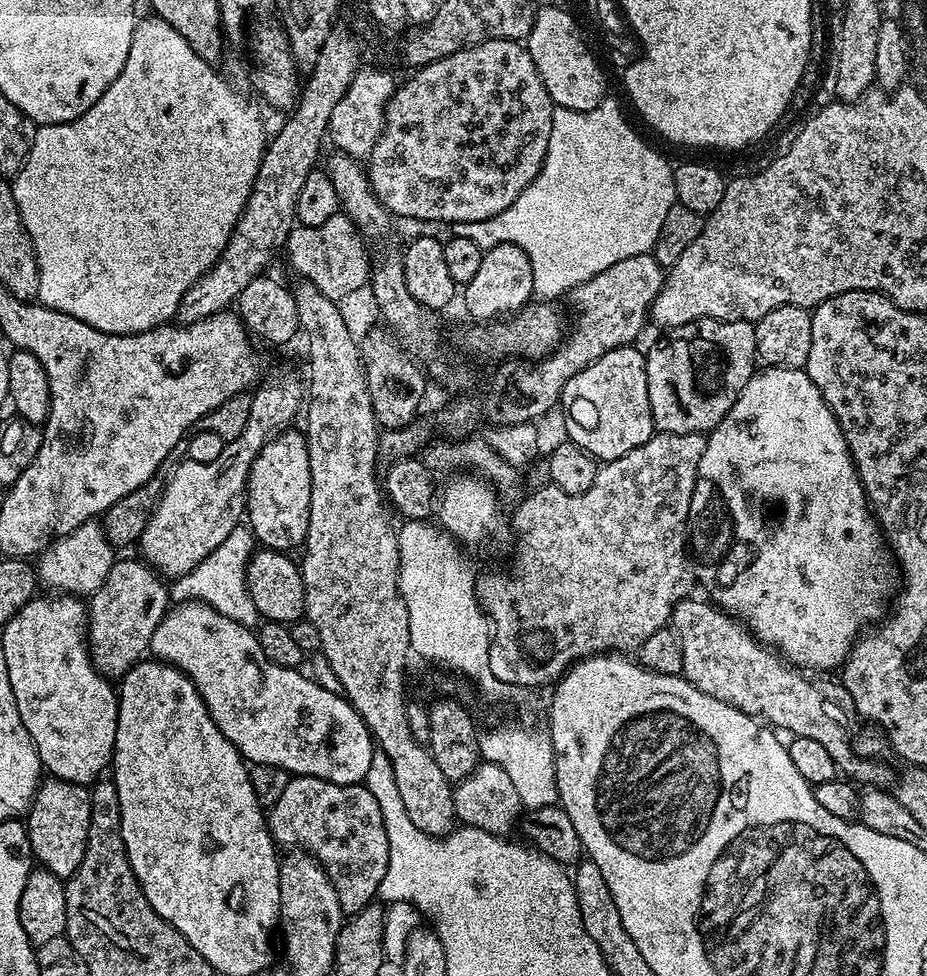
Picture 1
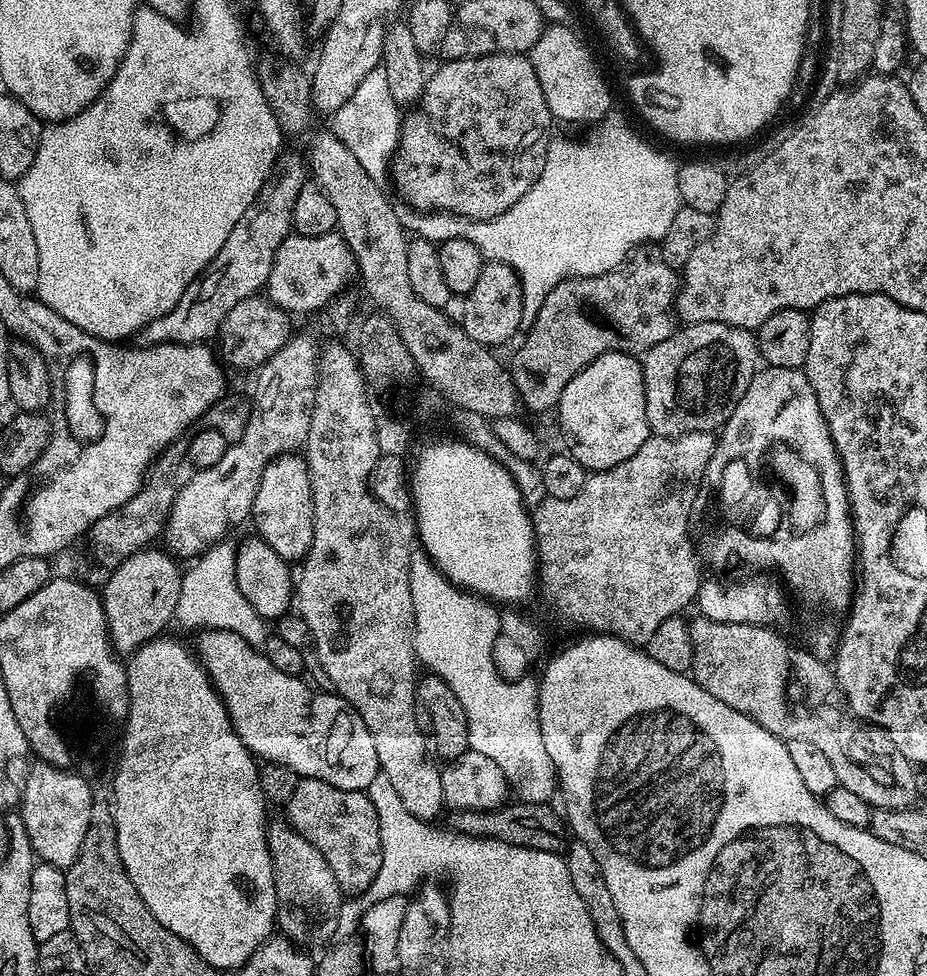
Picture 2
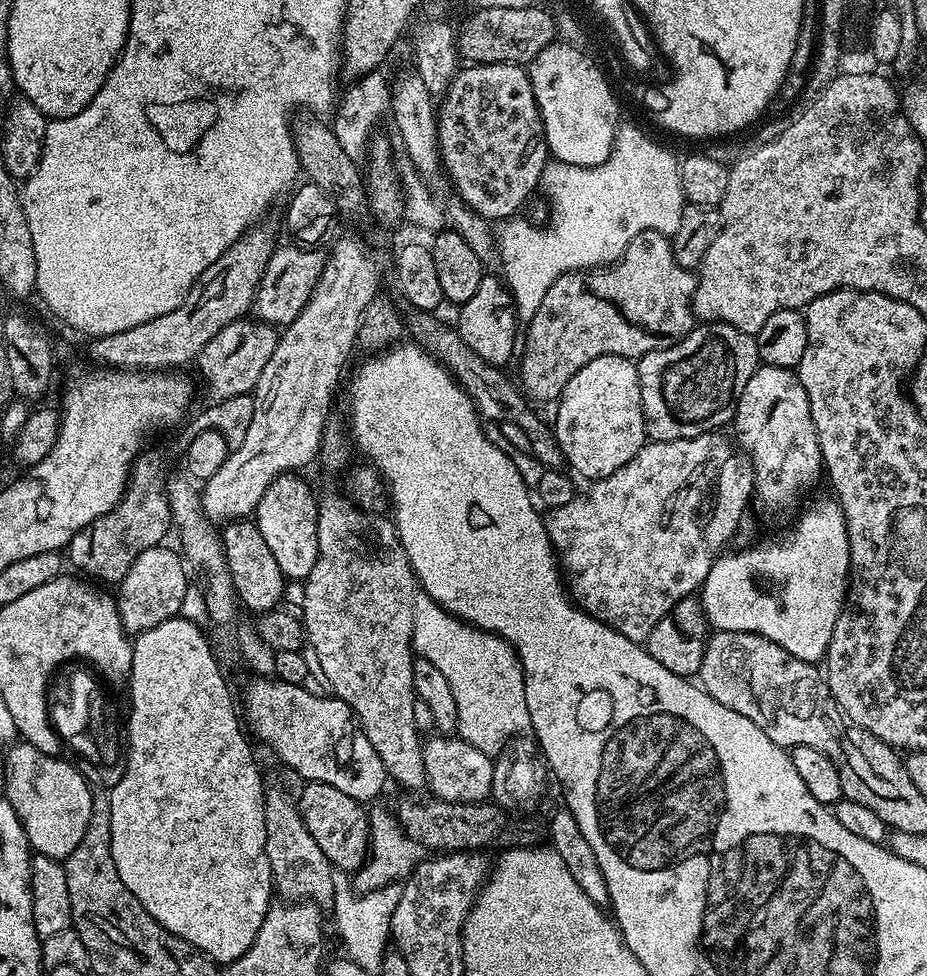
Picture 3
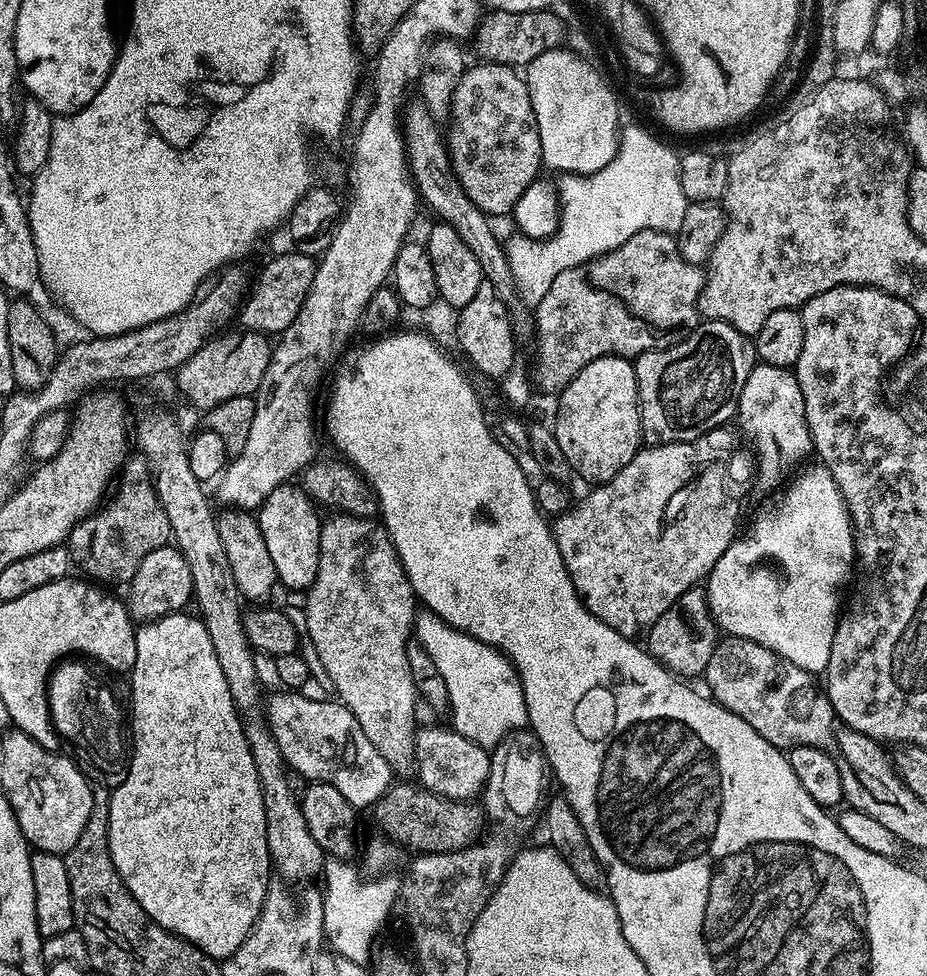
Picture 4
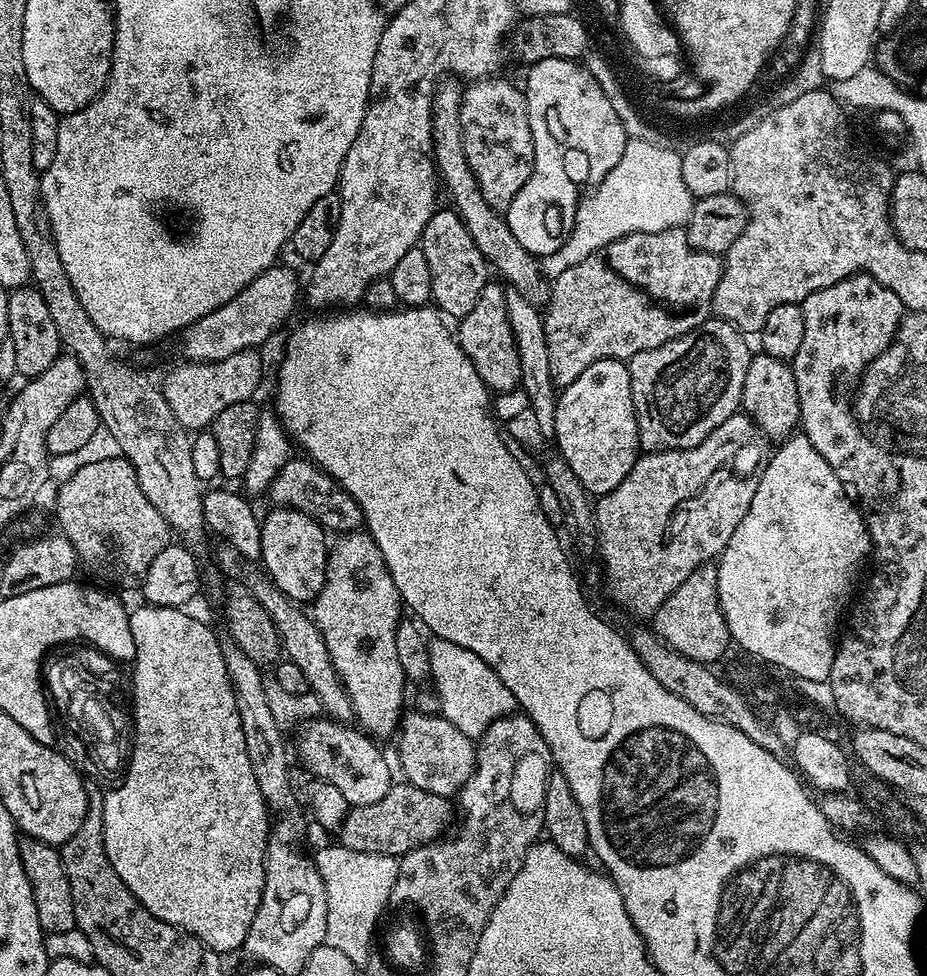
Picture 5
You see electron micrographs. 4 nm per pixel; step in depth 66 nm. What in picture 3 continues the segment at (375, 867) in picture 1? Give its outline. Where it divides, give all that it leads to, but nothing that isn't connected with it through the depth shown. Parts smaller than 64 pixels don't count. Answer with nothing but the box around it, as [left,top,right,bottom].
[298,782,370,874]

